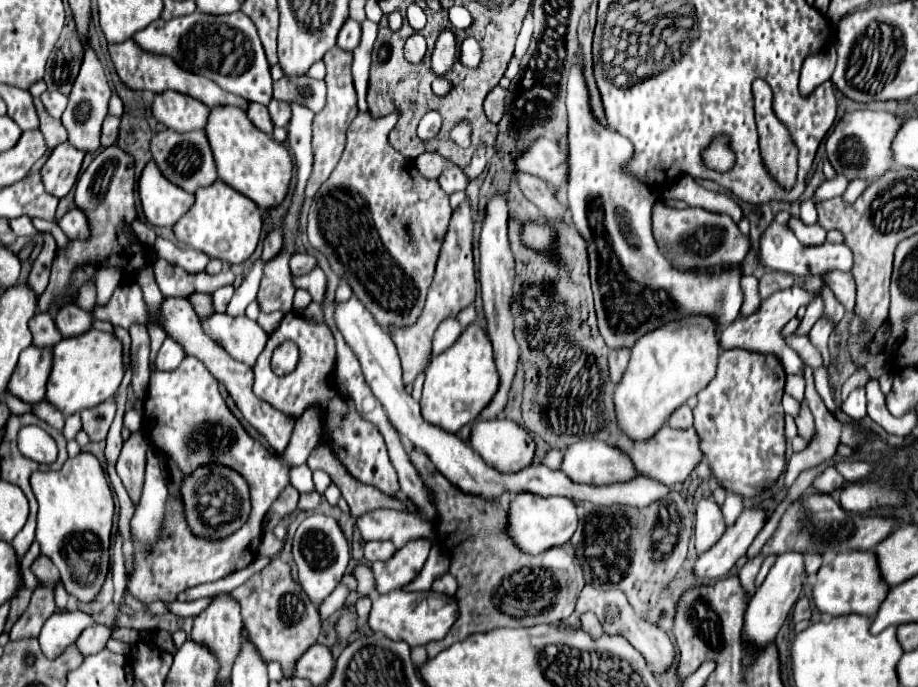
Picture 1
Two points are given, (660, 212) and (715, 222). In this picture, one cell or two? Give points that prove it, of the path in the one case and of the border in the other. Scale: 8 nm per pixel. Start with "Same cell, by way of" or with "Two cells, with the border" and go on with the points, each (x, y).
Same cell, by way of (686, 228)

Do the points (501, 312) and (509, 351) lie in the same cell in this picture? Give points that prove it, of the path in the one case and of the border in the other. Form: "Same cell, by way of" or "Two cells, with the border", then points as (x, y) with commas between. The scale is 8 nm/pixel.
Same cell, by way of (503, 332)

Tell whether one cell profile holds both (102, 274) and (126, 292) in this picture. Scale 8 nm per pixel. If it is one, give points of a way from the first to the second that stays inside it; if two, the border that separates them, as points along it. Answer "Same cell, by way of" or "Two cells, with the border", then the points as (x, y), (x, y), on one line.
Two cells, with the border (96, 304), (100, 306), (107, 305), (107, 303), (111, 300), (111, 297), (113, 296), (115, 289), (124, 280)

